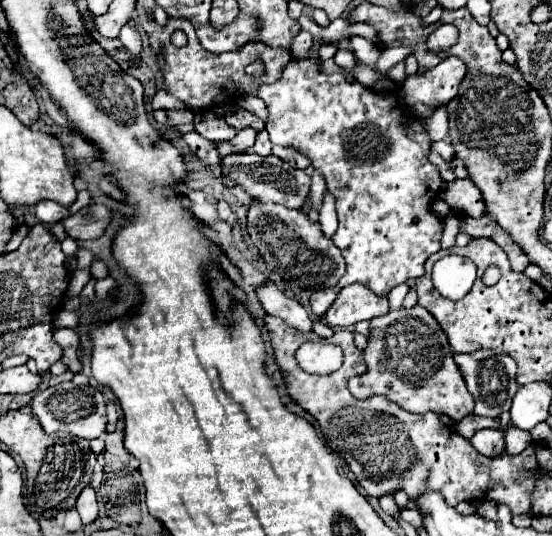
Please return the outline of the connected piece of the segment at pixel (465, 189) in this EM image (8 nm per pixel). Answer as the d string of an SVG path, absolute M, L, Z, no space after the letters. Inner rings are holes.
M456 180L444 184L440 198L454 210L464 212L466 216L480 218L486 214L486 206L482 202L482 192L474 186L472 180Z

